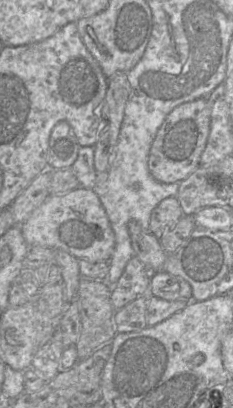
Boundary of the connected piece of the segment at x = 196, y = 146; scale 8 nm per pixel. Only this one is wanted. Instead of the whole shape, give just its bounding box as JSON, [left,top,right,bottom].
[148,98,210,183]

